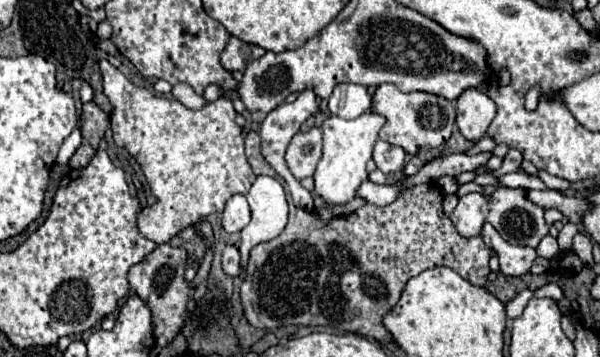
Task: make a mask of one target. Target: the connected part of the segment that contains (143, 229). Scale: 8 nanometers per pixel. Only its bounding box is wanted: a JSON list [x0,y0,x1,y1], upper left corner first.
[99,58,255,244]

